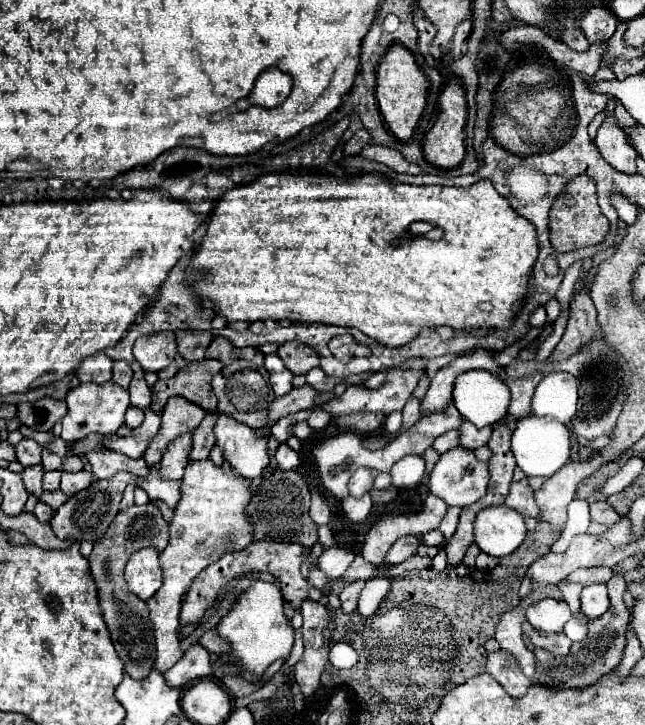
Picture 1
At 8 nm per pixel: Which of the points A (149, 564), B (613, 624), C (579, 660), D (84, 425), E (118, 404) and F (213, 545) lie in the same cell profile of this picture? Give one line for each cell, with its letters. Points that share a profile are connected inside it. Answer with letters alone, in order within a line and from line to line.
A
B C
D E
F

